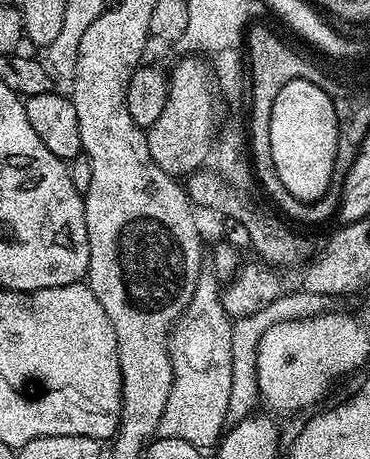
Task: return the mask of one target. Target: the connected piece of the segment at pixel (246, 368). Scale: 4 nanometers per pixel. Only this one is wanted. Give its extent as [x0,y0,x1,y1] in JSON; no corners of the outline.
[228,290,314,421]

